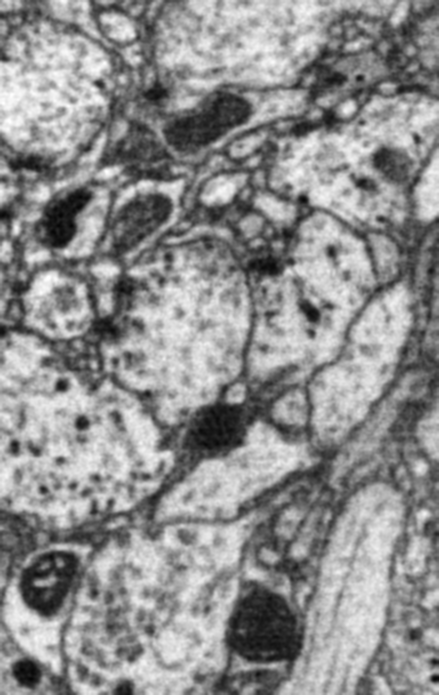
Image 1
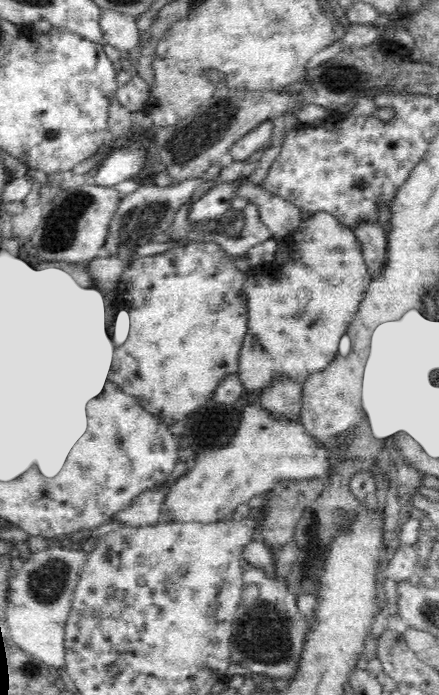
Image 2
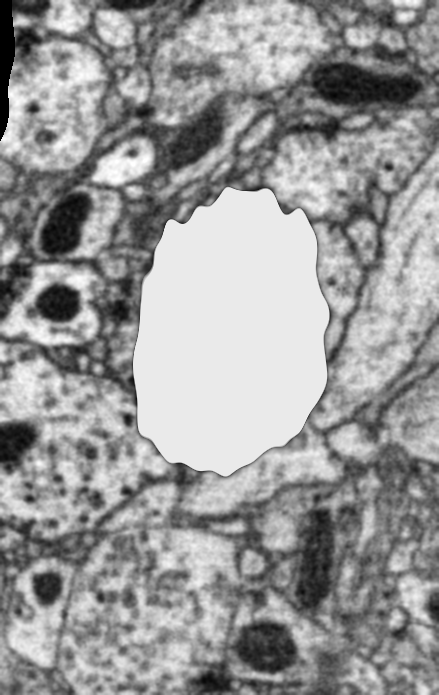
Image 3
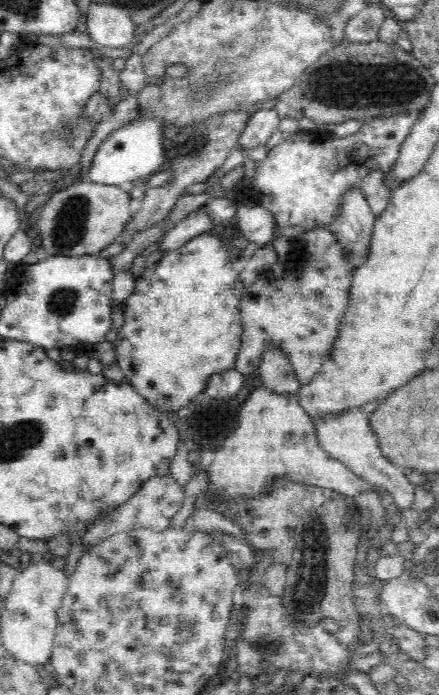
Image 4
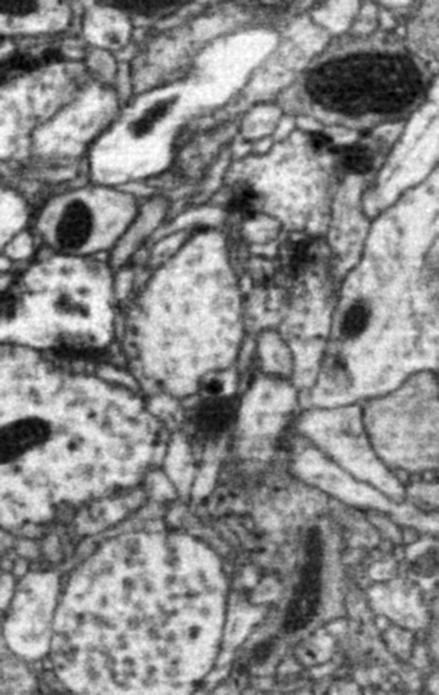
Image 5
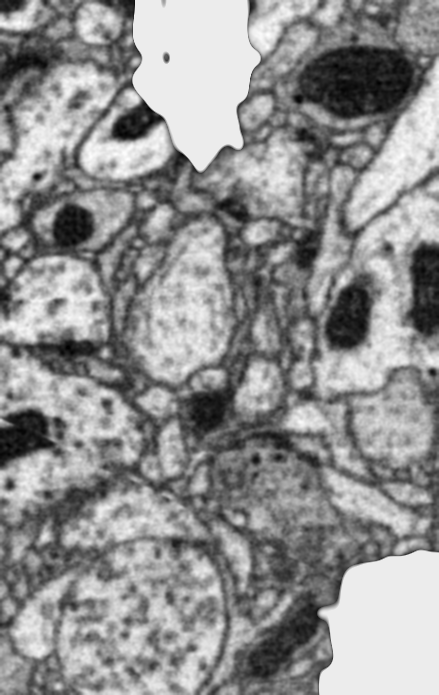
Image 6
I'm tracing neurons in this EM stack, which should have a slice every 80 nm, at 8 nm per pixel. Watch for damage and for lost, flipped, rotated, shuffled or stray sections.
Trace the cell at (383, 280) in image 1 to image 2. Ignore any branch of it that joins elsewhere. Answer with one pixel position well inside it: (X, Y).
(374, 240)

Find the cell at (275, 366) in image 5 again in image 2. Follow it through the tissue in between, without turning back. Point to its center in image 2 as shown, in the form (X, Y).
(283, 399)

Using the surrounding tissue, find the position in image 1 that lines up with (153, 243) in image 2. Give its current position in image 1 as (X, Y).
(157, 239)

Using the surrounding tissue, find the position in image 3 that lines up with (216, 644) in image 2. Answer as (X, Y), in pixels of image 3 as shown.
(212, 648)

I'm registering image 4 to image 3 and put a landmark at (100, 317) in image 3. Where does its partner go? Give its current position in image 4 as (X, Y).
(103, 314)

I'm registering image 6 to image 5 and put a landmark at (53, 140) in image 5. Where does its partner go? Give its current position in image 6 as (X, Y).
(47, 136)

